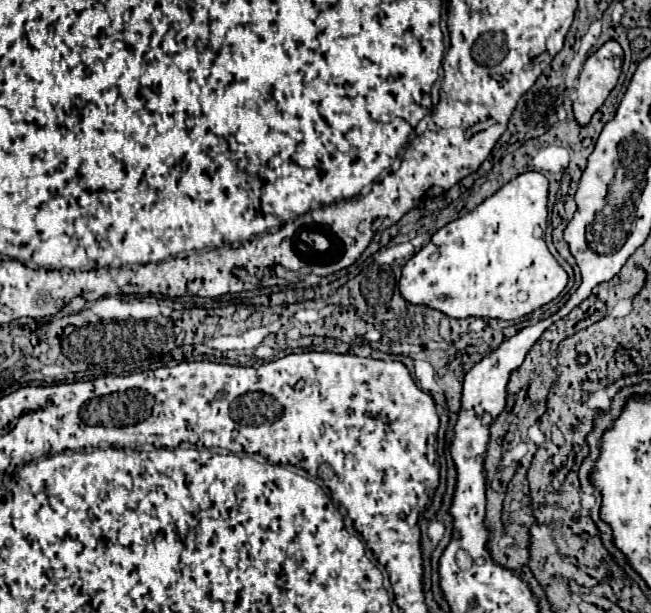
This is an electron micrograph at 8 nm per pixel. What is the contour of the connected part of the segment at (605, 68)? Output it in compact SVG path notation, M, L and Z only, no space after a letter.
M616 40L604 42L596 48L576 82L576 100L574 116L578 124L588 124L592 114L604 104L610 90L616 86L622 70L622 46Z

